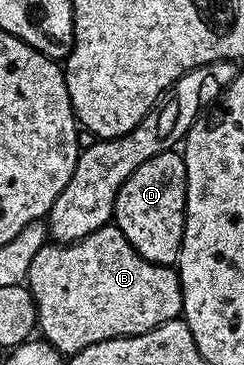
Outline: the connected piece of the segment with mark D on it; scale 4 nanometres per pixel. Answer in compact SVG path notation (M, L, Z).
M173 149L160 150L138 165L137 169L121 185L113 204L113 221L129 244L145 261L153 264L174 264L180 253L184 229L186 165L184 156Z

